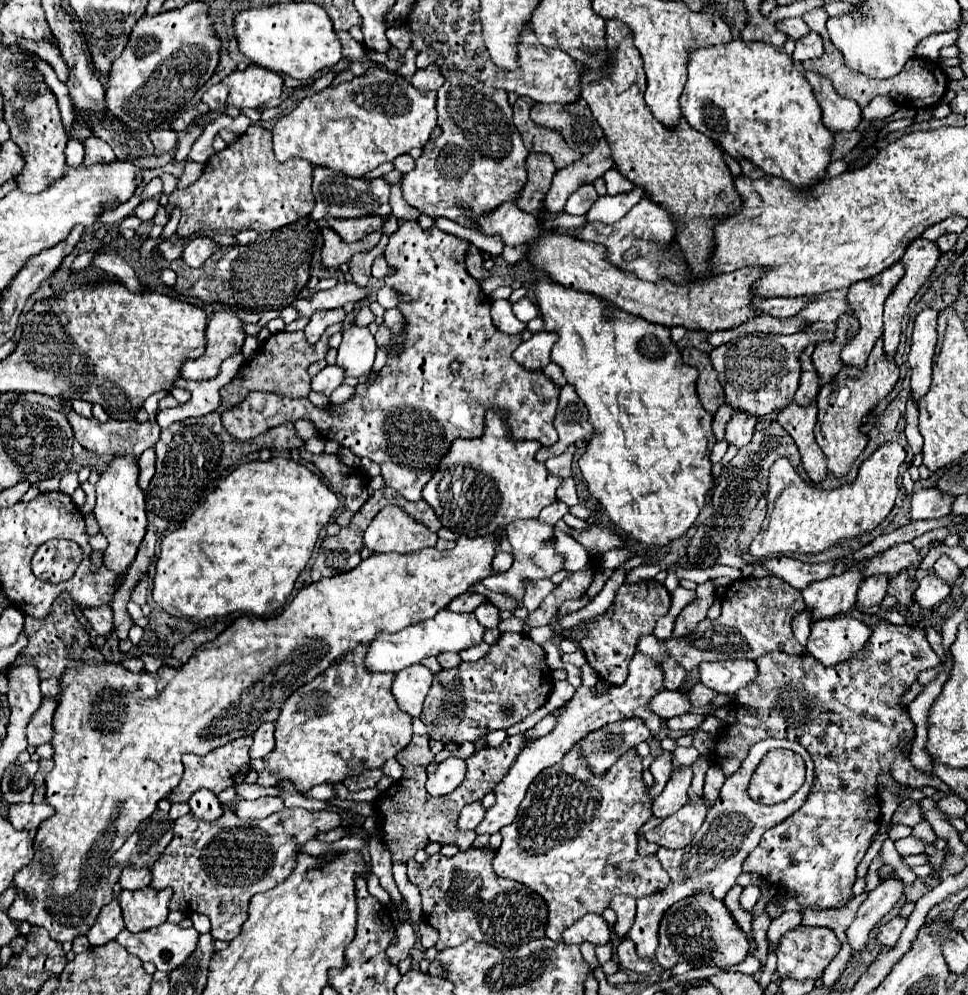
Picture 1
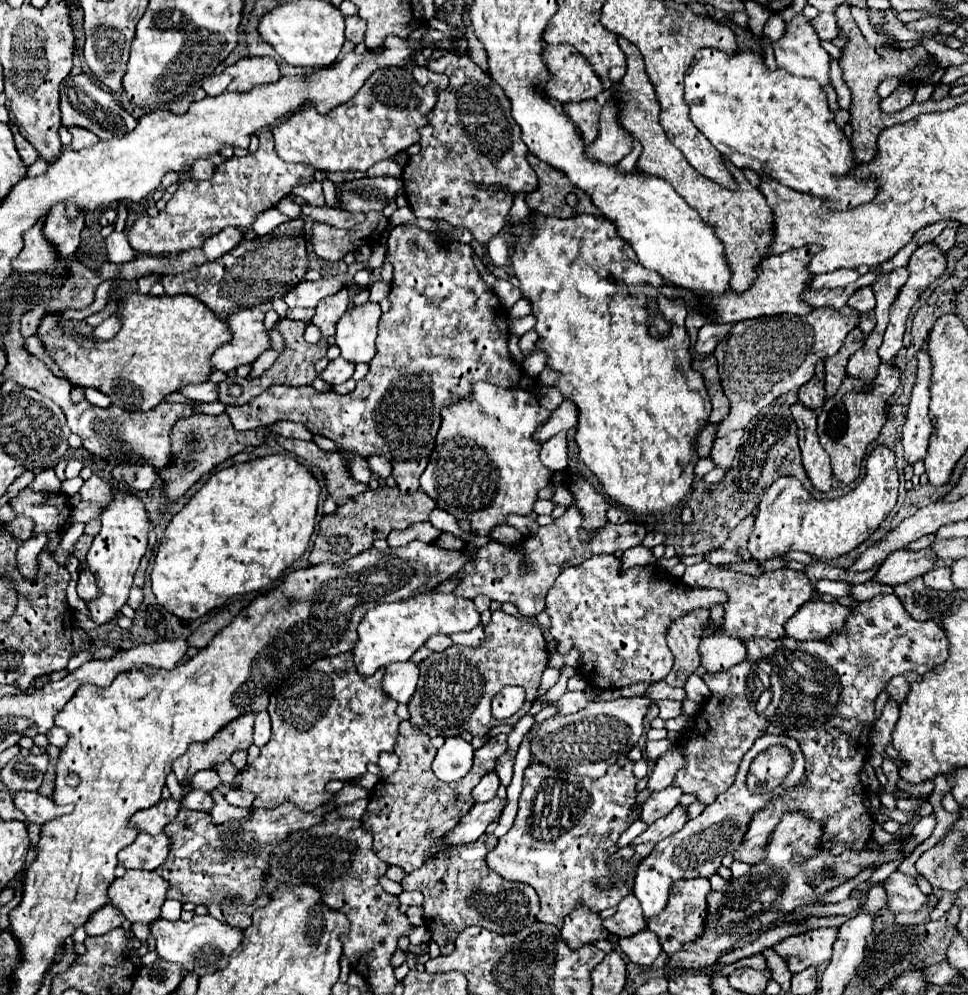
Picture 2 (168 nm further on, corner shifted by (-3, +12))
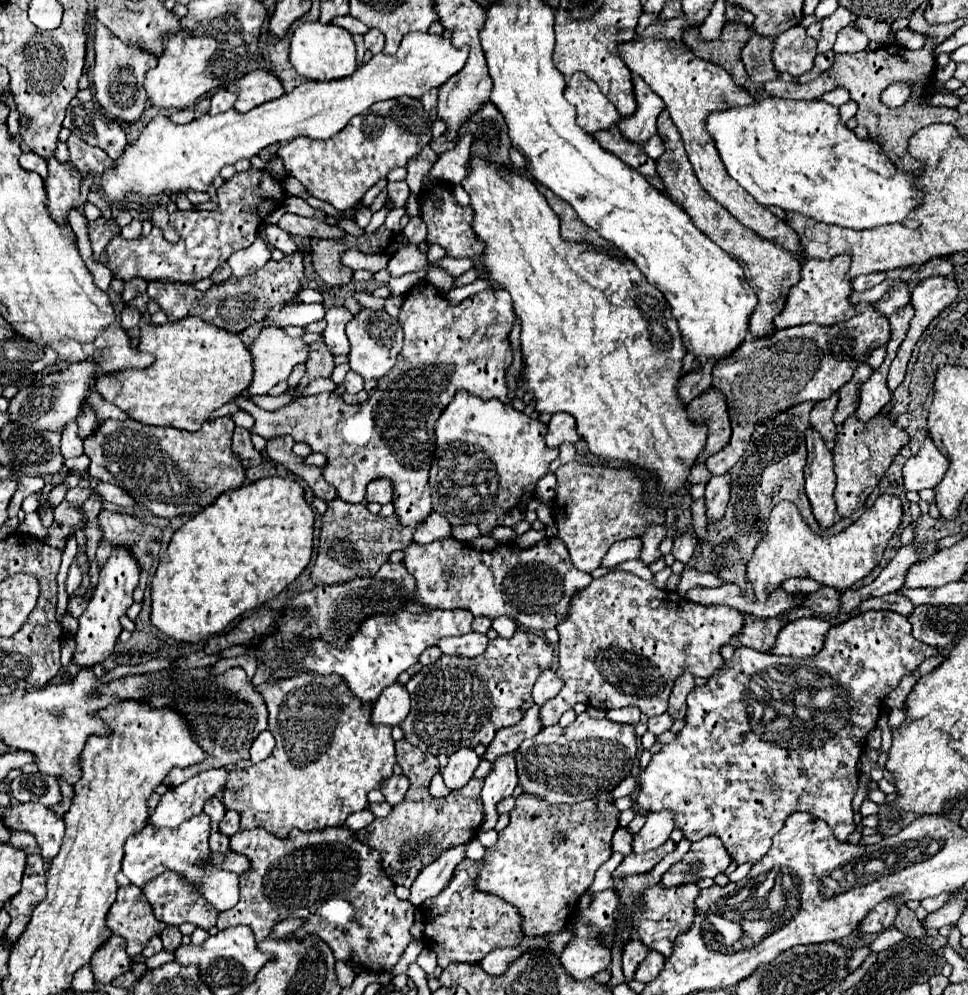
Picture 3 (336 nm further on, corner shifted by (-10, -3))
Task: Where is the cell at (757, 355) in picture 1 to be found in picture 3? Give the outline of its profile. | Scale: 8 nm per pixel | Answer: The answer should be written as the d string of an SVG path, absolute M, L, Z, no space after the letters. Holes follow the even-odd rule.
M863 304L863 312L835 326L803 324L783 328L767 338L745 342L727 360L719 360L713 368L711 388L717 388L727 398L733 436L721 452L707 458L705 464L711 476L727 474L743 456L753 430L759 424L771 420L777 412L807 400L819 402L839 392L839 388L851 380L855 368L867 360L871 350L885 346L889 336L889 318L885 318L881 312L875 312L873 304ZM777 392L779 406L767 406L767 400Z

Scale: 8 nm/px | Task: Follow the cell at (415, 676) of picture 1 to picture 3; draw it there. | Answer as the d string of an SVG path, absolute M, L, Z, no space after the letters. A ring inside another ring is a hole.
M391 684L391 688L385 688L379 700L373 704L371 724L397 726L405 720L409 708L411 708L411 700L409 700L405 686Z

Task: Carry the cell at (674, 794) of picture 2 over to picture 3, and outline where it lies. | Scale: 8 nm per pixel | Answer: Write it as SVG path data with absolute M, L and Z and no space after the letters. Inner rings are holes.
M661 810L647 814L645 826L633 836L633 852L643 854L649 850L659 848L663 842L669 840L669 834L673 832L673 812Z

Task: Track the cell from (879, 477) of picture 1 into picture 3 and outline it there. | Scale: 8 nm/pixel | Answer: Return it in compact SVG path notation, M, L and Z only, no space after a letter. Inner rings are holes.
M883 494L855 524L831 538L821 538L811 532L795 504L777 504L767 524L767 536L755 548L755 554L747 564L747 576L753 586L755 598L767 600L769 594L777 590L787 578L811 578L823 586L831 586L839 592L845 592L855 582L863 580L879 564L887 542L891 540L901 522L901 516L901 500Z

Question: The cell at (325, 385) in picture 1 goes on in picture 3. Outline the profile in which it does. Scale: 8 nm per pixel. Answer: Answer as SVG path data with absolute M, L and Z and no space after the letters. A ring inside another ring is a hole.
M347 372L343 386L345 386L345 390L349 394L357 394L357 392L363 390L363 378L359 374L355 374L355 372Z

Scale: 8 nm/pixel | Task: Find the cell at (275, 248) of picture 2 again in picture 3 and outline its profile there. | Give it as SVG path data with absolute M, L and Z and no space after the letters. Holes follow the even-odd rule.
M297 250L293 256L285 256L281 262L273 262L273 260L267 262L257 274L245 278L229 278L221 284L213 284L207 292L199 292L193 286L183 286L173 282L149 282L147 294L151 296L151 300L161 304L169 322L177 322L187 316L199 316L227 332L239 334L251 324L263 320L271 306L291 302L299 294L303 284L305 284L303 256Z

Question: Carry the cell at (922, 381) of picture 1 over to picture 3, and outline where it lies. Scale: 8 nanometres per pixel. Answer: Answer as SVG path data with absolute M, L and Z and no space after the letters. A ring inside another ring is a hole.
M931 438L925 440L921 452L913 458L909 458L903 466L903 484L905 490L925 490L925 488L935 488L939 480L943 480L947 472L947 458L937 450Z

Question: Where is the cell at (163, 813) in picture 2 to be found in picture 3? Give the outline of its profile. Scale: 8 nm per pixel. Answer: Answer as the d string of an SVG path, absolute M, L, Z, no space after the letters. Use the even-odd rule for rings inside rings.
M219 768L219 770L207 770L175 788L169 788L169 792L161 796L159 806L151 814L151 822L157 828L177 828L183 820L201 814L205 800L219 794L225 782L227 772Z

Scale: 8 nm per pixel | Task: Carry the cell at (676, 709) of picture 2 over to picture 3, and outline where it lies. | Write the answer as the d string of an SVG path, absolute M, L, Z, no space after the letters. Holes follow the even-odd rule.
M661 714L661 716L653 716L653 718L649 718L649 722L647 722L647 730L653 732L653 734L657 736L657 734L667 732L667 730L671 728L671 724L673 724L673 720L671 720L667 714Z

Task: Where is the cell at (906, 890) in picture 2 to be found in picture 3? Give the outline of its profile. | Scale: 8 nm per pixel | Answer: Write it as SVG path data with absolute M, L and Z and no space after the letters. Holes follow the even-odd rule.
M893 902L877 904L877 908L871 908L871 914L867 914L863 918L863 924L857 930L863 934L877 934L877 932L891 928L893 920L897 916L897 908L899 908L899 904L893 904Z

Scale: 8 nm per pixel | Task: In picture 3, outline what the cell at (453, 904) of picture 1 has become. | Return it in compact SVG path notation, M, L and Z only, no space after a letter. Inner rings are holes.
M461 860L455 866L455 876L447 882L447 888L439 892L439 896L423 902L421 910L425 914L425 934L423 942L429 950L437 954L437 962L441 968L451 962L479 962L493 948L517 946L523 940L521 932L521 914L493 894L483 894L475 888L477 862Z

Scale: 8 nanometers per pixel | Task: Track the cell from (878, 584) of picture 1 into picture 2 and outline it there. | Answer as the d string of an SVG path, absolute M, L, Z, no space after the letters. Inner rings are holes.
M922 549L922 551L898 551L892 553L874 573L874 581L882 583L882 585L900 585L906 583L914 577L920 577L924 573L928 573L936 563L936 557L932 553L932 549Z

